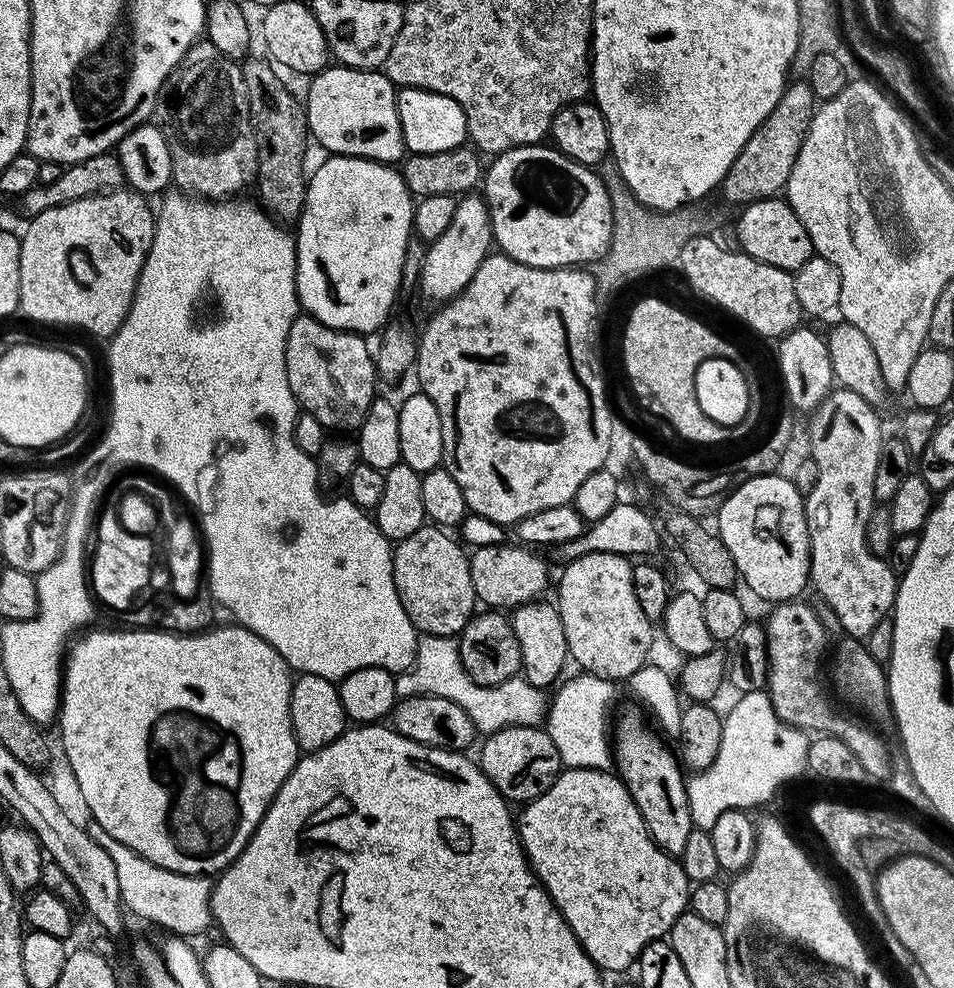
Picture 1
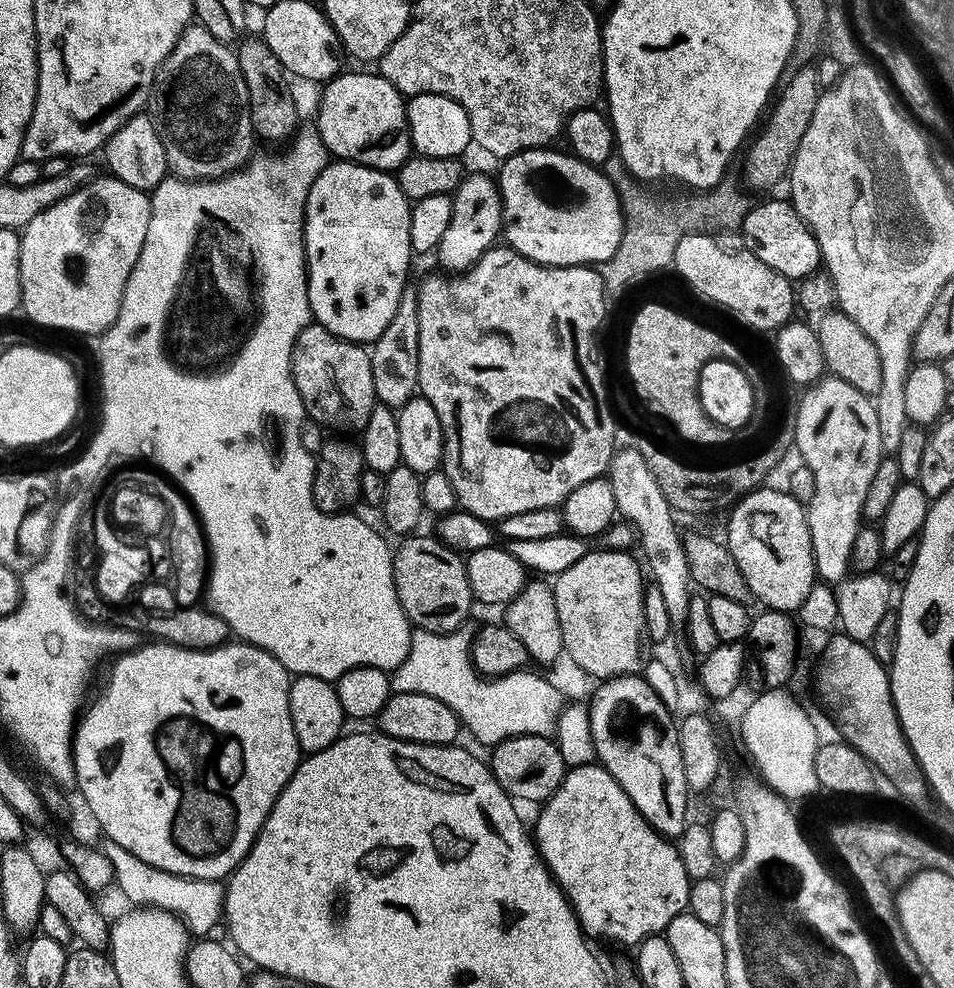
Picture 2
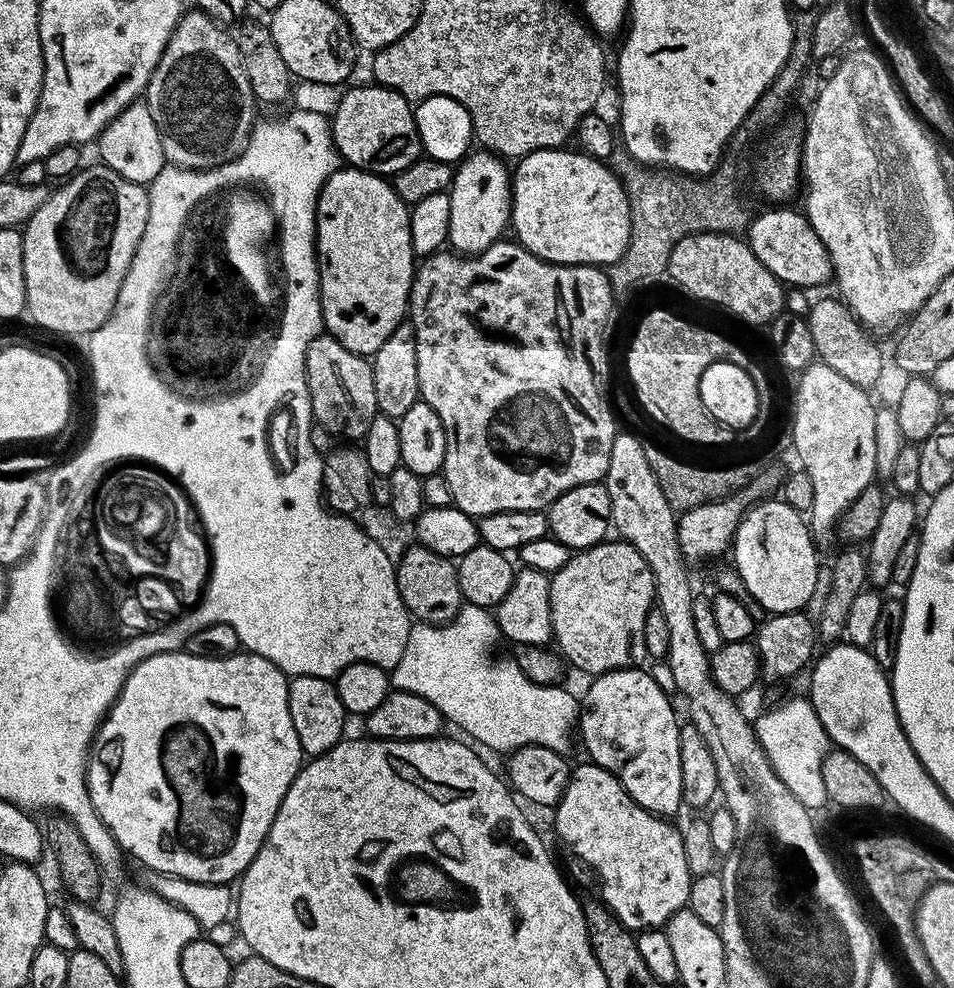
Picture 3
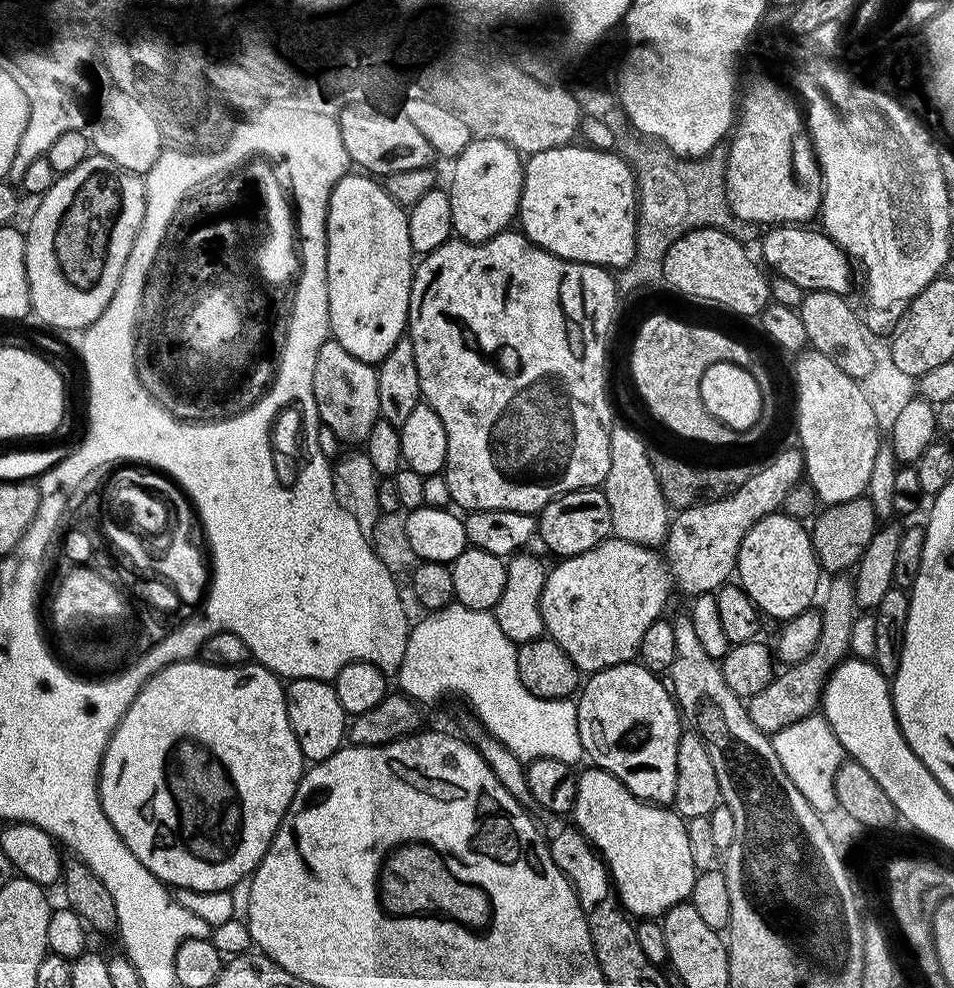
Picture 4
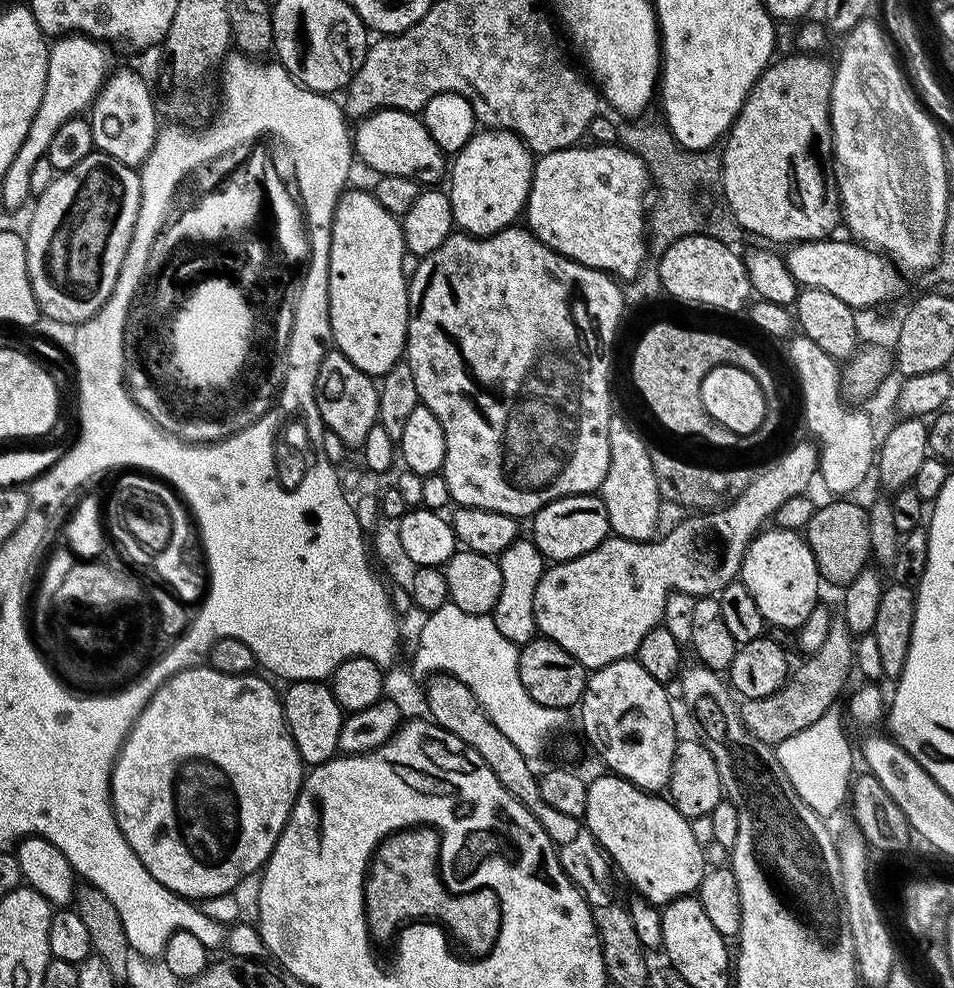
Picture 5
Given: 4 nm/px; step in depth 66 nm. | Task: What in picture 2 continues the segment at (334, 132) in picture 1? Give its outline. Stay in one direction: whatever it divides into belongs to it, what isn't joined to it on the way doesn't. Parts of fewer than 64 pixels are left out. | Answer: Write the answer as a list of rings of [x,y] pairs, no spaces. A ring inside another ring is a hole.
[[[344,70],[323,85],[325,88],[320,96],[314,131],[337,161],[391,173],[405,164],[413,151],[412,142],[408,139],[406,102],[389,80],[372,72]]]

